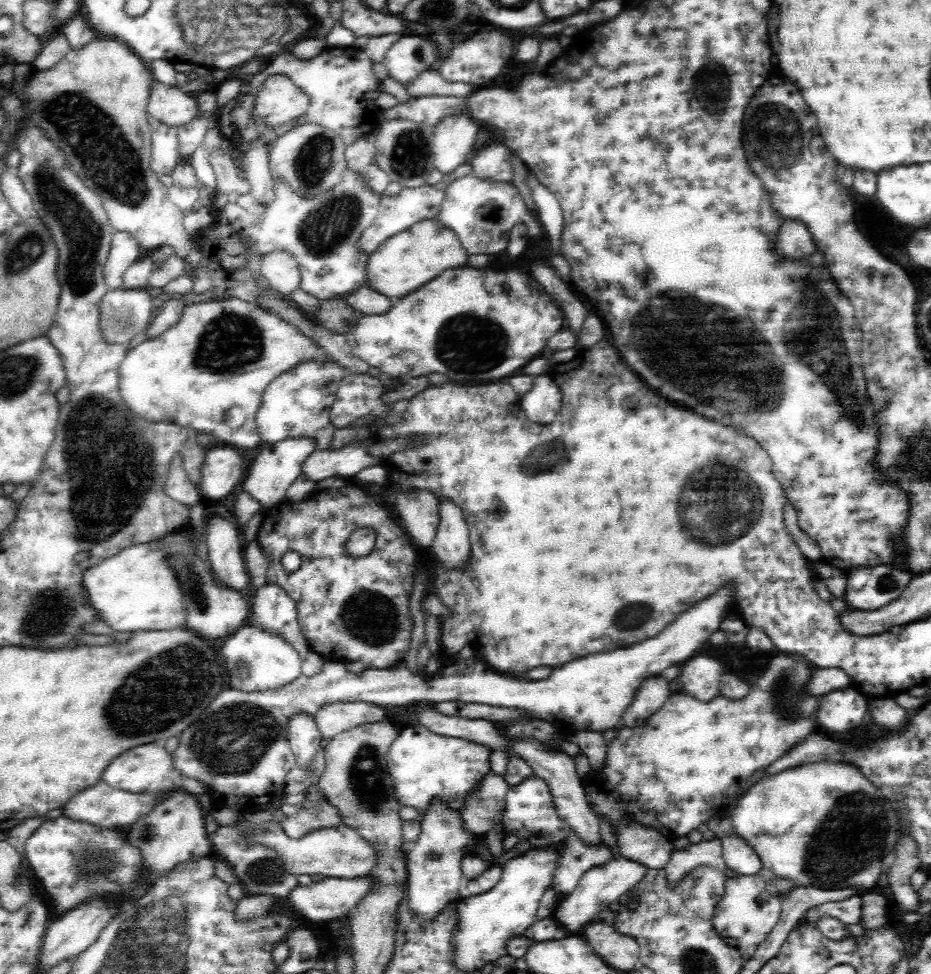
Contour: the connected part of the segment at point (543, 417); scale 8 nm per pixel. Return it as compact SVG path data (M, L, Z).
M552 376L534 377L532 388L520 395L520 408L524 410L527 420L532 423L547 425L554 422L561 408L563 394Z

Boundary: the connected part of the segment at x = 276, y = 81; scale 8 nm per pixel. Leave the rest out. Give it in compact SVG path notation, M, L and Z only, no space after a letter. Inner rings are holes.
M283 75L269 77L264 85L258 90L258 95L250 110L250 119L254 122L254 127L276 127L282 130L283 124L299 119L308 109L310 98L300 88Z

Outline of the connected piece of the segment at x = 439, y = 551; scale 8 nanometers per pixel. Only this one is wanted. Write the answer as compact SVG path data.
M438 497L439 525L430 550L445 568L462 568L470 559L468 527L460 507L446 497Z

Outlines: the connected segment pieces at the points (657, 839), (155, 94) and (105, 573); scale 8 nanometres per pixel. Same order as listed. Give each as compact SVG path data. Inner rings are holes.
M626 816L622 820L617 828L620 854L632 862L643 863L648 869L664 869L673 851L673 839L636 823L630 824Z
M156 81L150 91L147 112L167 127L181 127L201 116L197 100Z
M139 544L130 546L116 556L104 560L102 564L90 568L84 572L83 586L88 586L88 598L91 606L96 611L99 620L106 623L110 629L116 632L172 630L186 628L186 605L182 603L182 589L176 579L168 560L164 560L165 554L160 552L156 545Z

